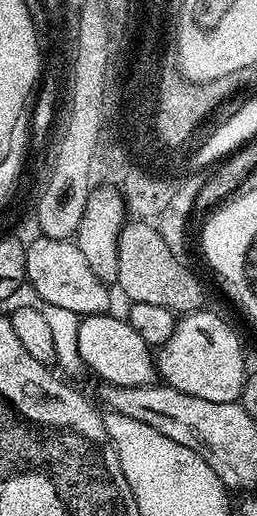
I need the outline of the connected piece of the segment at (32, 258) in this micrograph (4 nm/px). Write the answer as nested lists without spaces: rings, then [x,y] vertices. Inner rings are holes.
[[[36,237],[35,243],[27,246],[26,281],[38,292],[46,304],[57,304],[57,308],[69,308],[69,312],[86,316],[105,314],[112,309],[108,283],[100,280],[93,268],[81,256],[74,241],[62,238]]]

